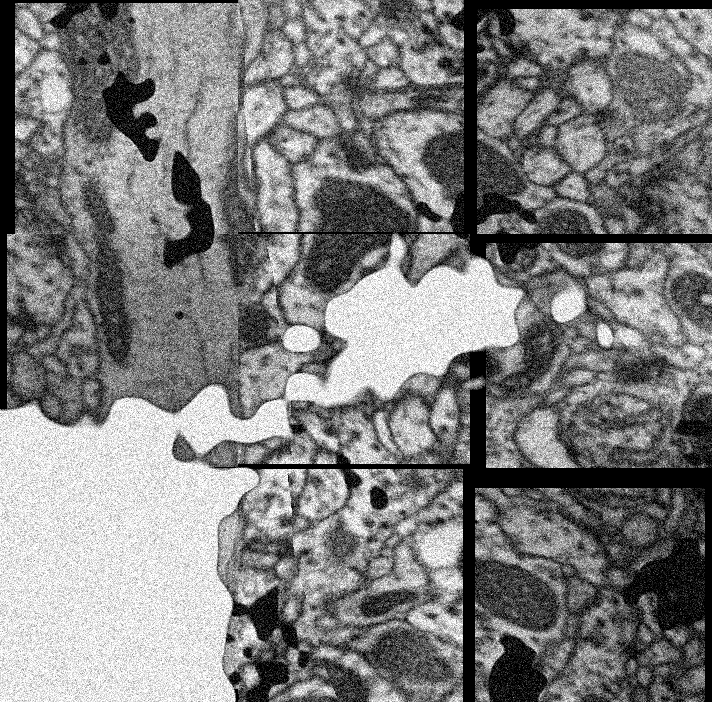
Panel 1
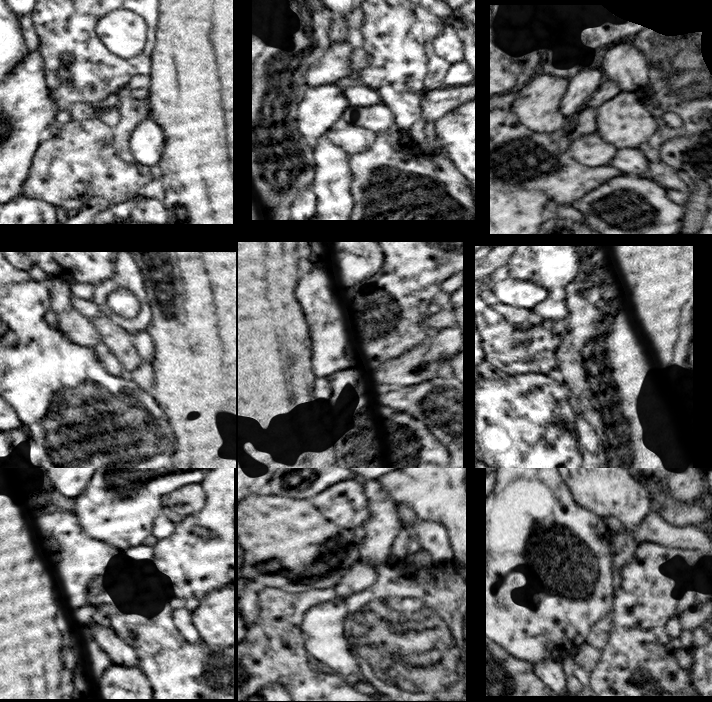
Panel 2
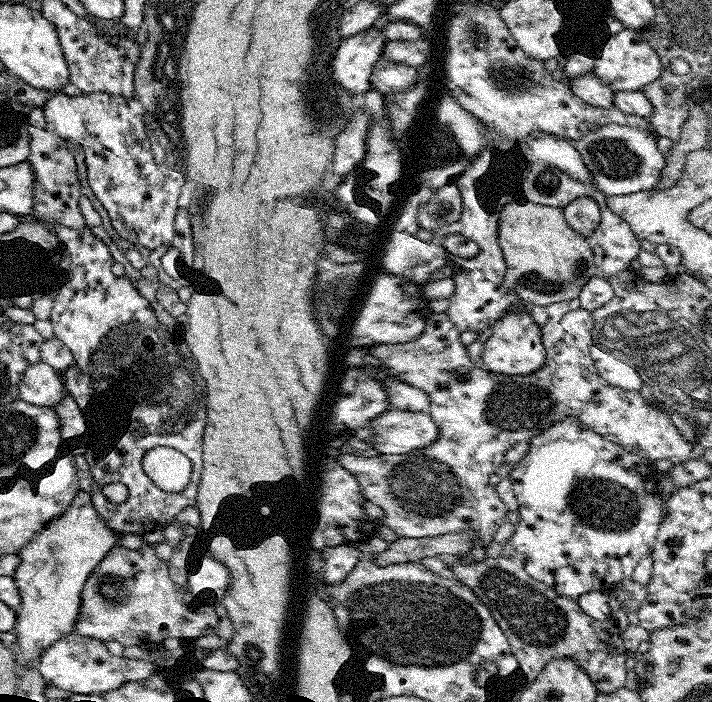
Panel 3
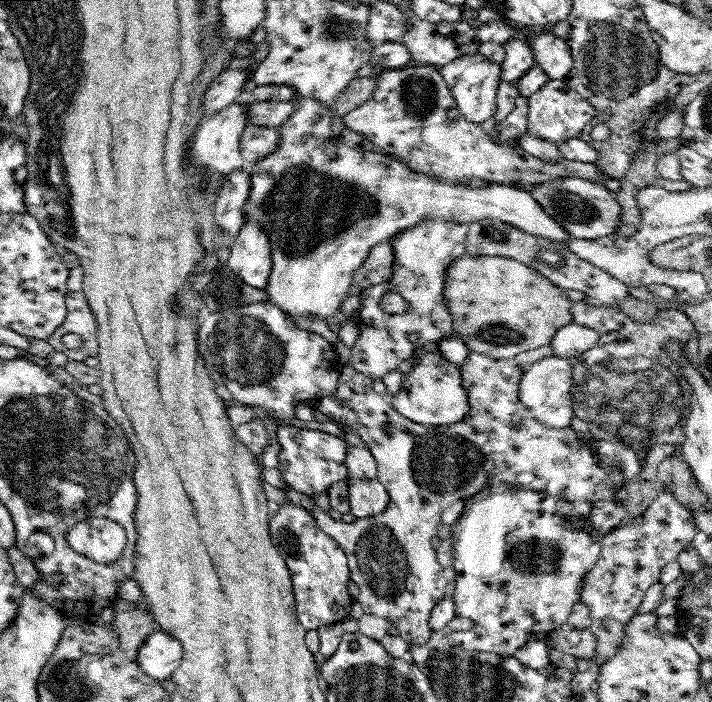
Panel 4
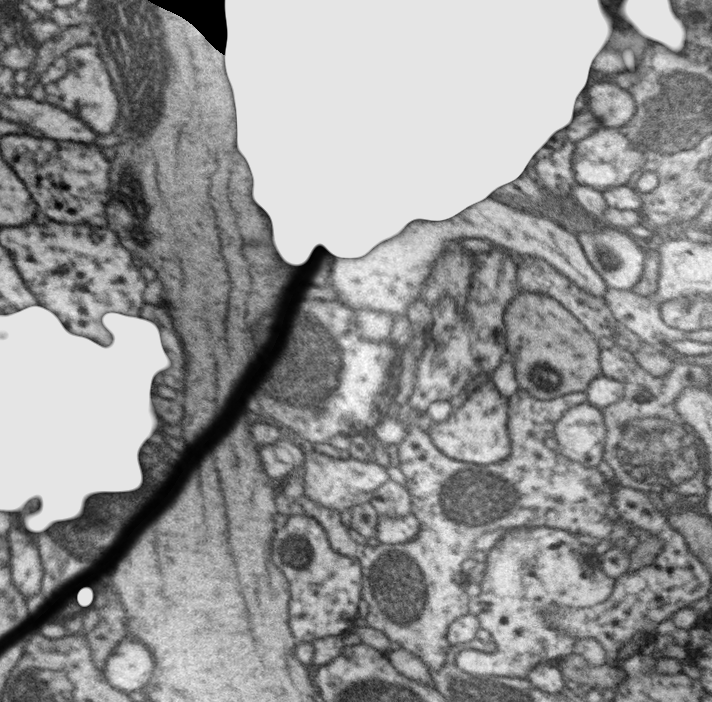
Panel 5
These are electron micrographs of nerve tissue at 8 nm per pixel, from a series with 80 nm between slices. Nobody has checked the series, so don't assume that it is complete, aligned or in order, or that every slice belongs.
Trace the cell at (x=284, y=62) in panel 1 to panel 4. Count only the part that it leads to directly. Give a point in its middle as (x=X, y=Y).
(x=221, y=93)

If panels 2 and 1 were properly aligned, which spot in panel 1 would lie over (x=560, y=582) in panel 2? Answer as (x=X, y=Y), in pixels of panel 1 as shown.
(x=512, y=609)

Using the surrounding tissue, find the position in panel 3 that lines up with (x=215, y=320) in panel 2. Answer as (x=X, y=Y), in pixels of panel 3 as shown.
(x=237, y=278)

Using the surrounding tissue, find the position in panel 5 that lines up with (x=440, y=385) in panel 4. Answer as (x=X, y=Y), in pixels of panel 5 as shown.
(x=486, y=425)

